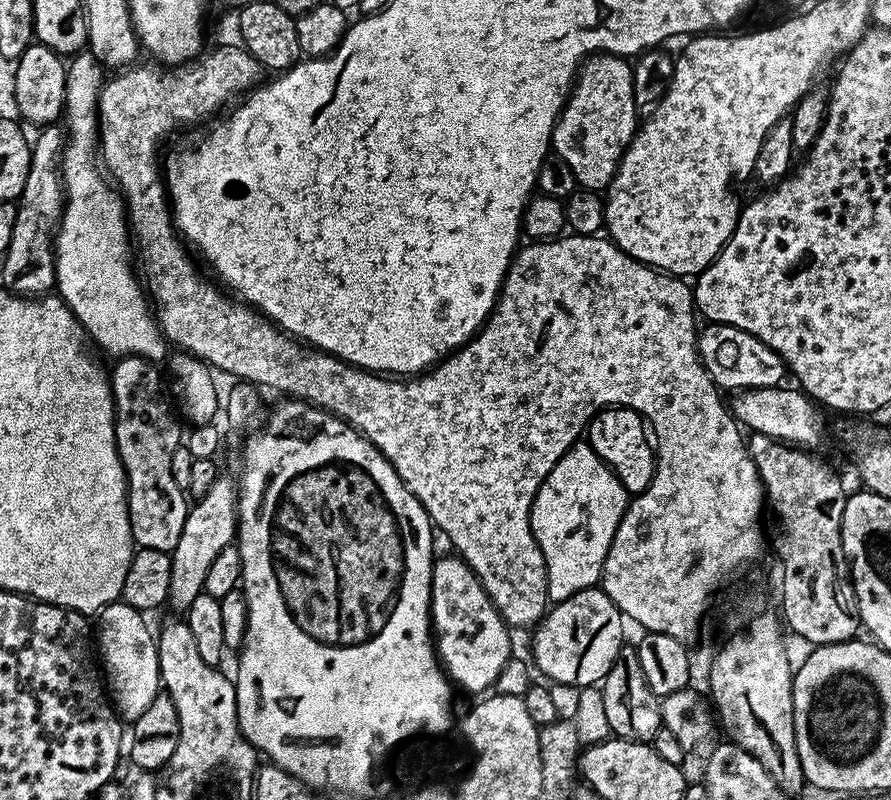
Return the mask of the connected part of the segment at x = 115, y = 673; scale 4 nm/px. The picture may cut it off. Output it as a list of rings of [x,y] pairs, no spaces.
[[[123,598],[108,604],[94,620],[94,644],[102,665],[102,676],[116,714],[124,722],[138,719],[162,692],[156,636],[144,620],[147,620],[145,613],[130,606]]]

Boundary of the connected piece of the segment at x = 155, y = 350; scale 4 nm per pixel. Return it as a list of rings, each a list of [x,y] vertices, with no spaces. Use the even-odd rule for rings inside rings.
[[[87,50],[71,57],[66,67],[68,77],[62,115],[63,123],[66,125],[66,139],[59,165],[63,177],[64,211],[54,235],[54,288],[65,306],[76,315],[77,324],[81,324],[95,347],[97,344],[98,347],[105,348],[112,358],[141,356],[144,360],[160,362],[160,359],[164,360],[166,356],[166,341],[160,332],[159,324],[156,323],[149,297],[134,271],[134,248],[130,243],[130,225],[124,201],[119,191],[109,183],[105,173],[98,167],[100,92],[106,83],[106,69]]]

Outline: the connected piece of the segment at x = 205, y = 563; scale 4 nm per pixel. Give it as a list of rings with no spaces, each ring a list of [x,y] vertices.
[[[218,478],[214,482],[214,486],[199,497],[189,507],[188,517],[186,518],[186,526],[182,526],[182,535],[178,537],[178,546],[174,546],[174,550],[170,553],[172,565],[170,566],[170,592],[168,594],[168,604],[171,607],[187,610],[190,602],[194,602],[194,598],[198,598],[198,594],[204,591],[204,583],[206,582],[206,574],[210,574],[210,566],[214,566],[214,558],[218,558],[218,554],[222,554],[224,548],[233,547],[236,538],[236,493],[237,485],[232,484],[224,478]]]

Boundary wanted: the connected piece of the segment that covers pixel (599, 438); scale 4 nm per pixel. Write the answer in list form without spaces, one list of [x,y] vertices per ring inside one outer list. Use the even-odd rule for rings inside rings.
[[[609,406],[601,408],[586,429],[586,442],[610,466],[610,470],[622,482],[629,494],[647,490],[656,473],[656,453],[645,417],[639,416],[633,408]]]

